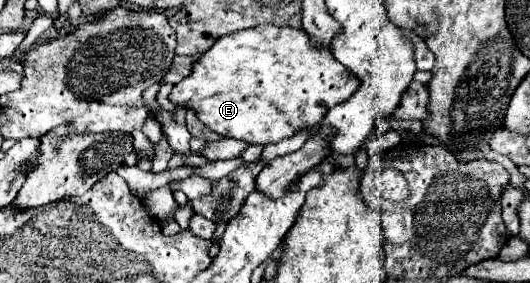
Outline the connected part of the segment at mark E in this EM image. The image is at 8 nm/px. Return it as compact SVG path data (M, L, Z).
M263 23L221 37L193 63L191 75L173 87L169 99L195 109L215 133L269 145L317 125L329 107L349 99L359 85L357 77L335 61L331 47L315 45L305 29Z

